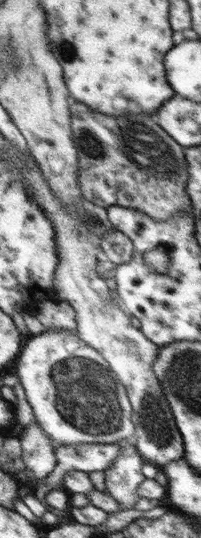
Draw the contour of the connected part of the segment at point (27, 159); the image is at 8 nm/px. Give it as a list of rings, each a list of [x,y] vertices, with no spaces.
[[[29,154],[23,157],[23,164],[29,168],[25,173],[24,183],[33,187],[35,200],[41,204],[45,216],[51,220],[56,235],[59,265],[52,286],[56,288],[56,294],[61,296],[61,301],[74,309],[78,336],[106,359],[111,372],[125,386],[132,408],[130,419],[134,425],[133,442],[140,456],[145,462],[156,464],[159,468],[183,458],[185,451],[182,435],[159,378],[153,371],[160,346],[147,339],[139,328],[131,324],[120,304],[110,304],[112,292],[104,277],[97,273],[97,264],[103,258],[102,237],[114,229],[107,210],[87,199],[81,199],[81,203],[75,207],[75,213],[67,211],[59,203],[59,199],[51,195],[47,179],[43,177],[37,161]]]

